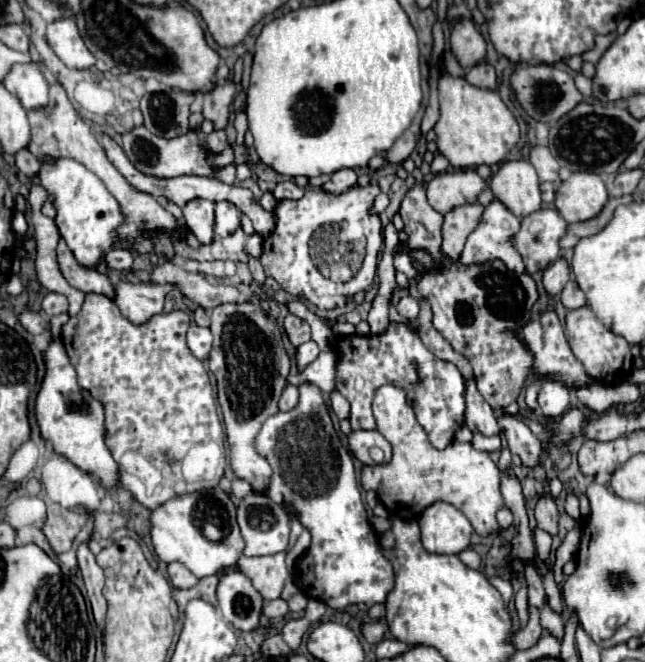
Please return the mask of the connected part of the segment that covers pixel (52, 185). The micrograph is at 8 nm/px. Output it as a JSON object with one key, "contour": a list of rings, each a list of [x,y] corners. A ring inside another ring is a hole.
{"contour":[[[42,158],[40,184],[50,194],[54,194],[54,206],[58,212],[54,222],[68,248],[76,256],[76,262],[84,264],[84,268],[98,270],[106,254],[114,248],[114,242],[122,240],[120,236],[116,236],[116,228],[124,224],[124,212],[120,212],[120,204],[116,204],[116,198],[108,192],[108,188],[104,188],[104,182],[92,170],[70,158]]]}

